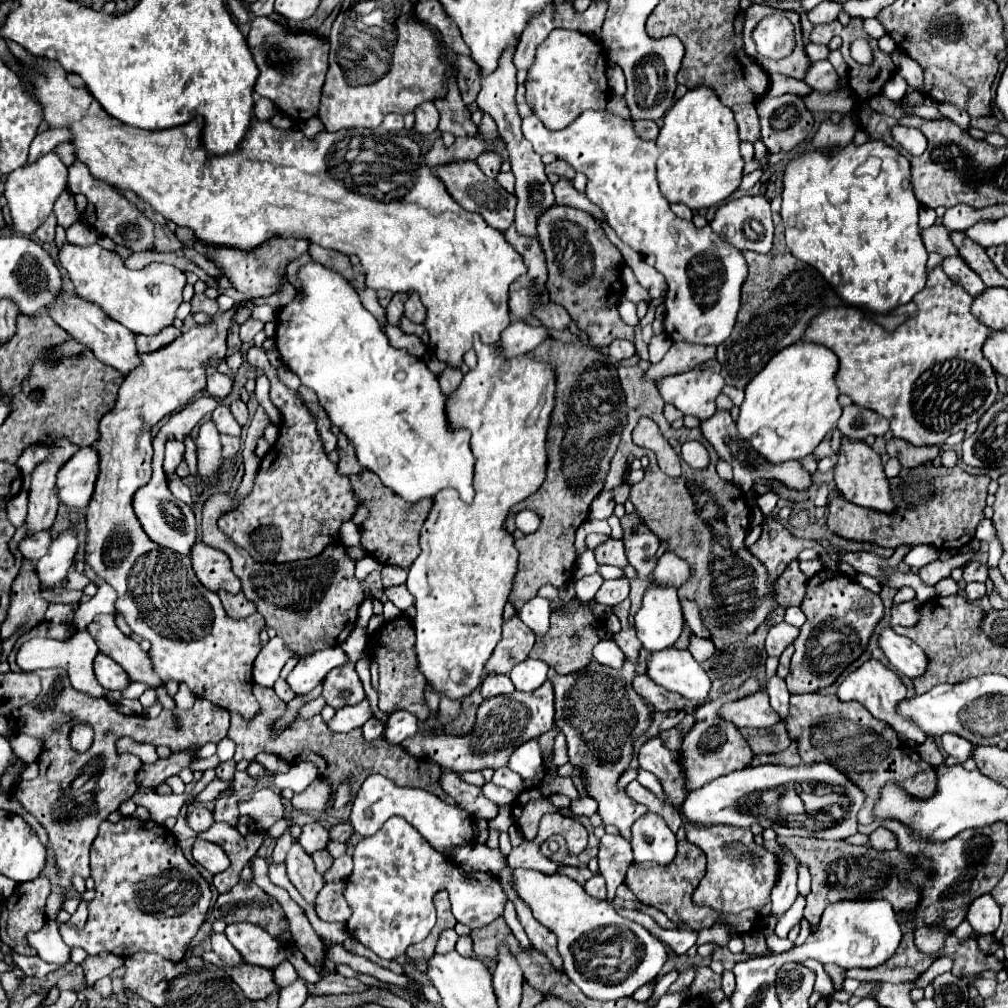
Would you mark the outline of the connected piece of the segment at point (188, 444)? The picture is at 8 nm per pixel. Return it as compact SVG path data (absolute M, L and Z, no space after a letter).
M185 437L183 440L185 445L185 453L184 458L188 464L189 471L191 475L195 475L197 473L197 456L196 456L196 447L193 439L189 437Z

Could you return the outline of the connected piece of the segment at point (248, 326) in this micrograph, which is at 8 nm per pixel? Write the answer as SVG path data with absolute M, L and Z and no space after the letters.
M249 319L249 321L245 321L243 325L241 325L241 341L243 343L251 343L253 341L253 337L259 333L259 331L263 331L263 327L265 327L265 323L261 323L261 321L257 321L257 319Z

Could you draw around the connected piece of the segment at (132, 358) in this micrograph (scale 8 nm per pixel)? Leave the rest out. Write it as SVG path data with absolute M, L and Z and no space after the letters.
M59 293L53 299L53 303L49 305L47 313L57 325L61 325L67 333L71 333L81 345L85 345L89 351L93 351L93 355L101 363L117 369L123 377L129 375L135 367L141 365L137 347L135 347L135 333L131 333L129 329L125 329L123 325L113 321L109 315L105 315L99 305L93 305L91 301L87 301L87 299L79 297L79 295Z

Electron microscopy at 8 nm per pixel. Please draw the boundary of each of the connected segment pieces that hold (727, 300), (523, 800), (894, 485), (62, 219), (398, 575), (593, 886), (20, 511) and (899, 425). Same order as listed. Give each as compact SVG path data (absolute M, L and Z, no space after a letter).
M585 111L561 131L549 131L539 117L529 115L523 119L523 135L527 141L533 143L539 155L553 153L557 155L557 159L567 161L575 171L587 175L589 201L603 209L607 223L613 227L621 241L627 243L629 237L629 245L637 253L643 253L643 249L651 249L651 253L655 255L655 269L667 279L668 290L664 300L665 331L673 341L709 345L709 341L725 341L727 335L731 335L739 311L741 285L745 283L749 273L747 261L739 249L729 245L709 225L705 229L697 229L691 221L673 215L673 211L669 209L669 201L665 199L657 183L655 163L659 157L659 149L653 141L643 141L629 125L629 119L623 119L609 111Z
M527 789L517 797L513 803L513 819L521 827L523 835L537 835L539 821L549 807L549 799L543 797L539 789Z
M921 465L917 469L901 469L899 477L891 479L891 491L897 511L893 515L877 513L865 507L857 507L843 497L835 497L829 503L829 529L851 541L875 543L879 547L917 547L933 545L941 549L961 549L971 543L977 525L983 519L987 497L987 475L969 475L959 465L947 469L943 465Z
M71 191L61 193L61 197L57 199L57 205L55 205L55 215L57 215L59 225L65 227L65 229L79 219L79 213L75 209L75 199L73 199Z
M383 565L383 569L381 569L383 587L403 585L405 577L407 577L407 569L401 569L401 567L395 567L395 565Z
M593 875L593 877L585 883L585 891L587 891L591 897L607 899L607 887L605 887L605 879L603 879L601 875Z
M21 490L15 497L7 501L7 517L15 528L23 526L28 511L28 492Z
M941 263L929 271L927 285L913 297L913 303L917 305L917 315L891 333L869 321L859 309L837 307L819 313L817 319L811 321L803 339L821 343L839 357L839 373L835 377L839 391L849 395L855 405L883 415L891 423L891 431L897 439L905 439L913 445L943 445L949 435L979 421L995 403L995 371L981 353L981 347L991 333L977 321L977 317L973 317L973 297L945 275Z

